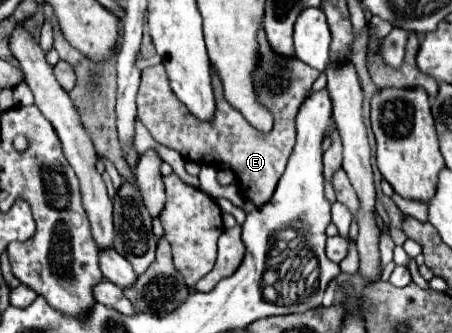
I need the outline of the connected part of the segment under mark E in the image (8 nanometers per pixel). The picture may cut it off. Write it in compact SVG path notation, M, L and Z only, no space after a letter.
M264 30L260 40L262 40L262 60L260 70L254 76L258 84L258 100L262 100L262 104L266 104L266 108L270 108L274 116L274 132L266 136L262 136L262 132L254 132L254 128L246 124L244 116L240 116L240 112L234 112L234 108L226 104L222 96L222 84L214 72L212 72L214 92L218 92L220 98L214 124L200 124L200 120L194 120L194 116L190 116L190 112L182 108L182 102L174 96L174 92L170 92L170 84L166 80L166 70L162 68L162 64L148 66L142 70L142 84L136 100L138 120L148 128L148 132L154 136L156 142L180 152L184 160L192 160L198 164L200 162L230 164L236 180L240 180L240 190L244 198L248 198L254 204L264 204L274 194L274 188L280 176L284 174L284 168L296 142L296 122L294 122L296 114L300 110L306 92L320 76L318 70L310 68L308 64L302 64L298 58L278 60L278 56L274 56L274 52L270 52L270 46L266 44Z

